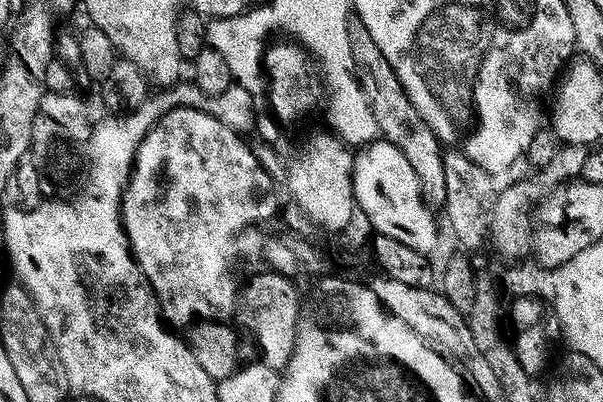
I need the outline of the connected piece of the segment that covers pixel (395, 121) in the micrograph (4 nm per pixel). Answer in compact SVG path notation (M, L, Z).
M358 17L350 18L348 31L350 34L352 68L365 89L370 99L370 107L373 109L373 125L379 130L380 136L391 144L415 167L415 175L419 175L421 189L425 193L425 200L430 203L441 203L445 200L447 191L447 179L445 178L445 159L443 148L437 142L437 137L432 129L425 125L419 110L413 106L411 98L405 94L402 78L397 77L391 65L389 65L377 49L375 39L367 31L366 25Z

